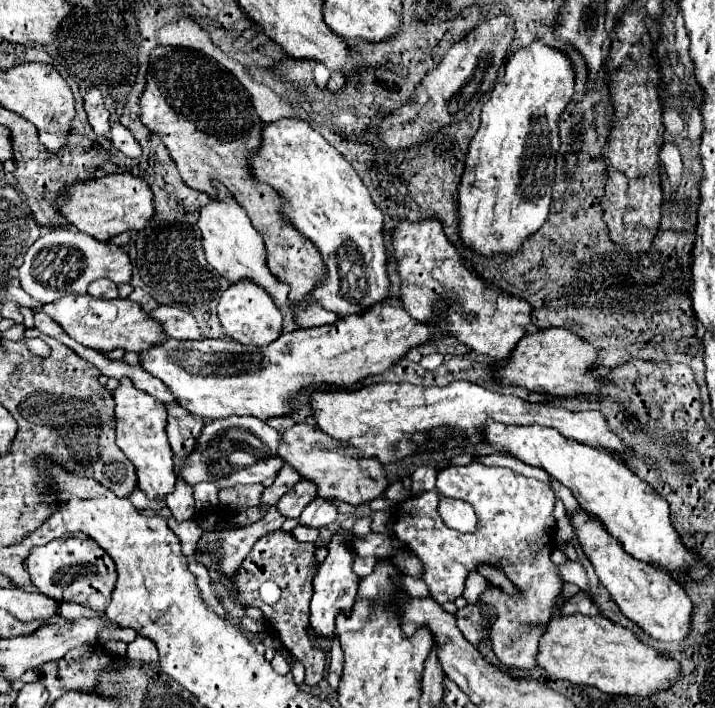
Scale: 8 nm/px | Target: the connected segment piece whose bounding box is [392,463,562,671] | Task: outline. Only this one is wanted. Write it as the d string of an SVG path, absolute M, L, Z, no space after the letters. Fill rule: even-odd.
M480 463L458 465L438 473L432 491L410 497L394 509L392 533L410 549L422 563L422 581L438 603L454 602L464 591L464 581L470 571L480 565L500 569L520 591L520 597L510 597L500 587L488 583L480 595L480 605L492 605L498 613L490 629L490 639L496 657L508 669L534 671L538 639L550 619L556 599L562 591L558 567L550 561L552 533L556 519L552 515L556 497L548 483L514 473L512 469L486 467ZM440 497L460 499L474 507L478 527L474 533L460 533L448 529L438 513Z

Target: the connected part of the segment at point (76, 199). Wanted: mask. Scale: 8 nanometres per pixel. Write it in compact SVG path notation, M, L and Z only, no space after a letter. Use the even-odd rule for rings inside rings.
M132 173L102 175L98 179L68 185L66 195L56 197L56 201L52 201L52 207L78 231L98 241L108 241L122 231L140 231L154 215L152 191L148 183L140 177L134 177Z

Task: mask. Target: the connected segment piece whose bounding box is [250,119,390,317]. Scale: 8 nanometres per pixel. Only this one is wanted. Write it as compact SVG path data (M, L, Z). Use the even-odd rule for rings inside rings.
M280 119L264 125L262 147L250 157L256 181L272 185L288 201L284 215L320 251L328 275L310 297L338 317L362 313L390 299L384 217L352 165L306 121Z

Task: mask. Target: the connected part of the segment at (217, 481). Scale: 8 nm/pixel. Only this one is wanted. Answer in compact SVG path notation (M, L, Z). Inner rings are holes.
M230 415L224 419L212 419L204 425L194 451L186 459L178 459L174 463L174 473L188 485L208 481L214 483L218 489L246 485L246 483L262 483L264 479L274 477L282 469L280 457L276 457L278 445L280 445L280 433L256 417ZM236 451L242 451L248 459L256 461L248 467L236 467L232 463L232 453Z

